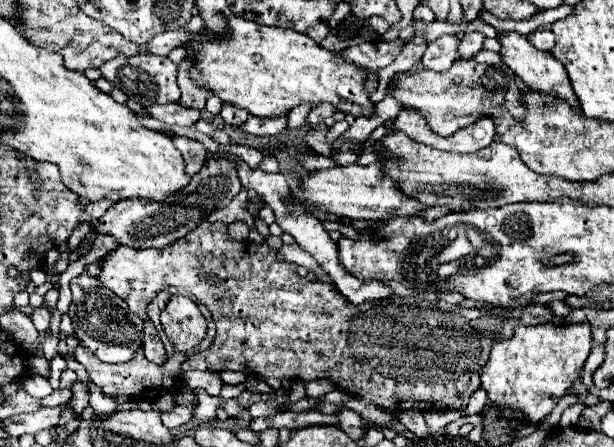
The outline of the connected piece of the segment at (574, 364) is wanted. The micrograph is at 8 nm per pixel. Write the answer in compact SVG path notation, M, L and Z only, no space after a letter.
M589 322L517 326L511 338L493 344L487 364L481 368L481 386L497 406L521 408L527 424L537 424L551 414L559 398L581 378L583 364L591 352L593 338Z

